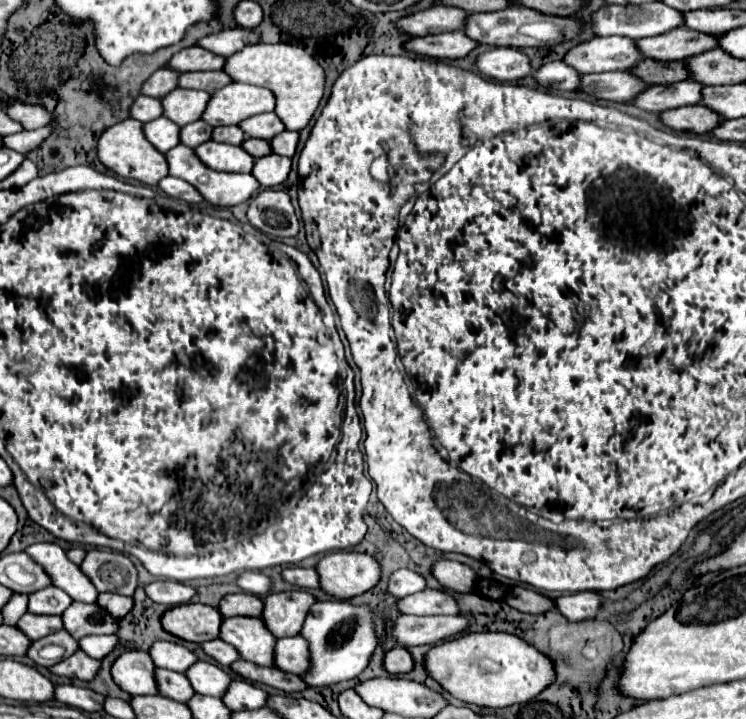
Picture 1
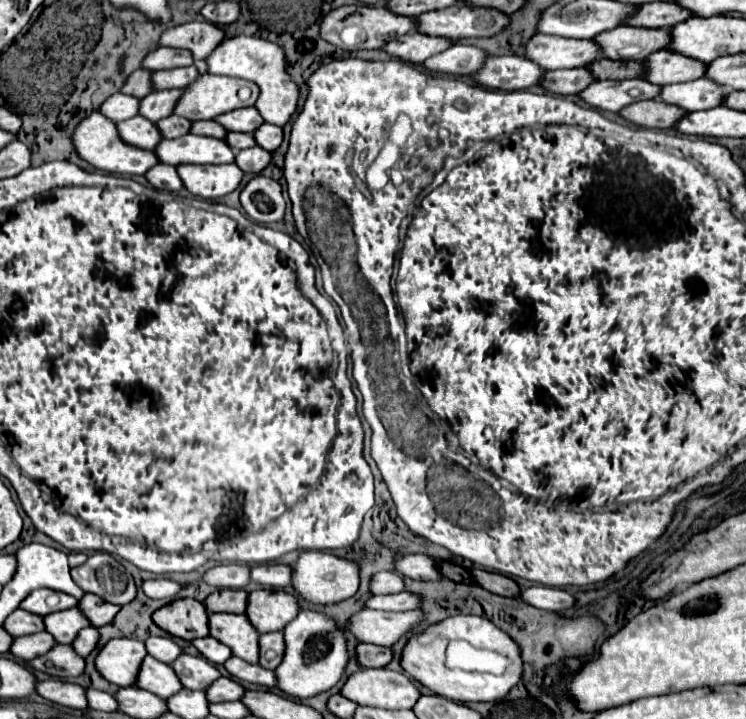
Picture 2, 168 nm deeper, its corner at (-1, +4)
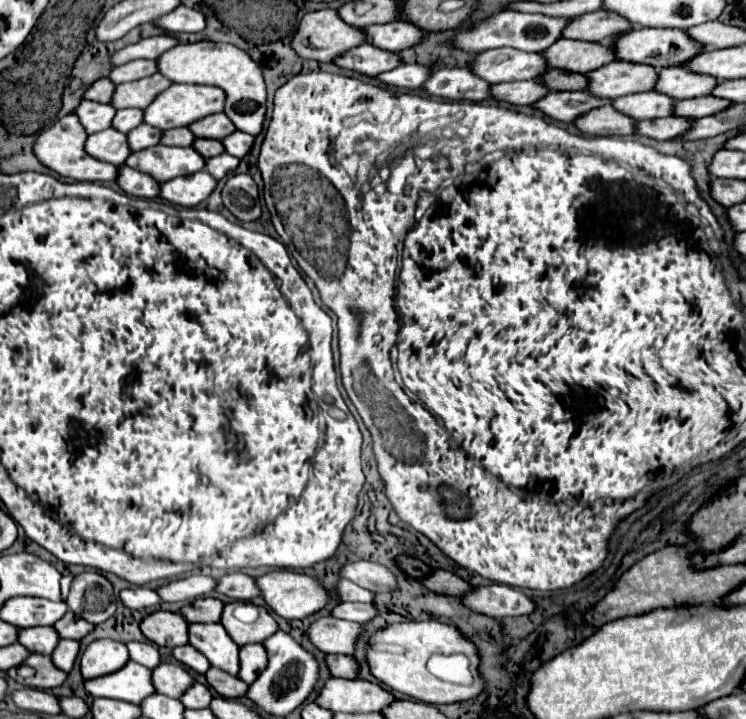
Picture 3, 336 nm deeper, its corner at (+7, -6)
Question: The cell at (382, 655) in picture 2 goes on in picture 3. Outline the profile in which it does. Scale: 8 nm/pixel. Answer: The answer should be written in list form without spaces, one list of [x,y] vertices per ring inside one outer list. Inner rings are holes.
[[[326,654],[324,660],[326,660],[330,676],[336,676],[336,678],[356,678],[356,674],[358,674],[358,664],[354,662],[352,656]]]

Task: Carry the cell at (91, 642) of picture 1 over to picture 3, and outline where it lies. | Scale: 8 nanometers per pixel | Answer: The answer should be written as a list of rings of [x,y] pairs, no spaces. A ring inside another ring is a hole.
[[[60,640],[56,650],[52,652],[54,666],[64,672],[70,672],[74,666],[74,660],[78,656],[78,650],[80,650],[80,644],[76,640]]]

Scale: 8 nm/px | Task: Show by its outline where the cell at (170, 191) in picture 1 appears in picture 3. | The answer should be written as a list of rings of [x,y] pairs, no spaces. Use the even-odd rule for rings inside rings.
[[[126,164],[118,166],[120,174],[116,174],[116,184],[130,196],[138,196],[138,198],[156,198],[160,192],[160,184],[154,182],[152,178],[148,178],[142,172],[132,170]]]

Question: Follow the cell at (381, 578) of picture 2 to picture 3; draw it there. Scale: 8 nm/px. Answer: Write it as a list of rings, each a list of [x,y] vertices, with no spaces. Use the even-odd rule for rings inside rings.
[[[342,578],[336,584],[336,594],[338,594],[340,602],[372,602],[374,600],[372,592],[356,586],[350,580],[342,580]]]

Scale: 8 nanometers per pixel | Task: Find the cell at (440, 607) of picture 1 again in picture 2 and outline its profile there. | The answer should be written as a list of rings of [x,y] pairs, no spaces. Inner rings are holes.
[[[398,592],[398,594],[388,594],[388,596],[372,596],[366,602],[368,608],[374,610],[392,610],[392,612],[404,612],[404,610],[414,610],[422,608],[422,598],[414,592]]]

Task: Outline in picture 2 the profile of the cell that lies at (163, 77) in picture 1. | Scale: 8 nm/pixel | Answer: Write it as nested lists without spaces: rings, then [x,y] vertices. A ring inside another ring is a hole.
[[[138,68],[124,84],[124,94],[136,96],[136,98],[144,98],[152,92],[152,72],[148,72],[146,68]]]

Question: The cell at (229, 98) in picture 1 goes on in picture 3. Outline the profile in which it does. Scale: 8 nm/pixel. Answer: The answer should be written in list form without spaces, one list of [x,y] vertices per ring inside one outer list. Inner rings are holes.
[[[172,84],[168,90],[160,92],[156,100],[144,108],[144,122],[158,128],[158,130],[168,130],[168,128],[180,128],[188,126],[204,116],[222,112],[224,108],[224,92],[214,86],[190,86],[190,84]]]

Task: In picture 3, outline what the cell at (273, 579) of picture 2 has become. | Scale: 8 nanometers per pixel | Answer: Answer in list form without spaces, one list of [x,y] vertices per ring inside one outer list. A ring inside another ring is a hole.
[[[232,572],[232,574],[222,576],[218,580],[216,592],[224,594],[224,596],[228,596],[232,600],[242,600],[242,602],[248,602],[248,600],[260,596],[260,590],[256,588],[254,578],[250,578],[244,572]]]

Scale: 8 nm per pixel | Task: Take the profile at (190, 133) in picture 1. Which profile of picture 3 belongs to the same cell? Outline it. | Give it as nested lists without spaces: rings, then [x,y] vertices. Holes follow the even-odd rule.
[[[140,124],[140,126],[136,126],[136,130],[130,130],[126,134],[126,138],[128,138],[130,150],[136,152],[136,150],[144,150],[148,146],[158,144],[160,142],[160,134],[162,134],[162,130],[156,130],[152,126],[148,126],[148,124]]]

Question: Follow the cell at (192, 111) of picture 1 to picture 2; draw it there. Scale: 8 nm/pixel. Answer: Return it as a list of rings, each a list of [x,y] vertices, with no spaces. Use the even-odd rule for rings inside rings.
[[[184,88],[178,90],[154,90],[150,92],[146,98],[142,98],[140,102],[140,114],[152,122],[162,120],[164,116],[172,116],[172,108],[176,108],[172,104],[172,100],[180,100]]]

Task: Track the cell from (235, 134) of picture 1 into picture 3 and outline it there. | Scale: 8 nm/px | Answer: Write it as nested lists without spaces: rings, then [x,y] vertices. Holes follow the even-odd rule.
[[[188,128],[166,130],[166,132],[162,132],[162,138],[160,138],[160,144],[166,144],[166,146],[190,146],[192,142],[194,142],[194,138]]]

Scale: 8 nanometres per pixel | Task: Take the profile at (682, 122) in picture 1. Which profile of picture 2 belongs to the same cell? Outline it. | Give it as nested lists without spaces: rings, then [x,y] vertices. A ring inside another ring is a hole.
[[[642,100],[638,104],[630,104],[620,112],[626,120],[644,126],[644,128],[662,128],[670,130],[682,120],[684,110],[674,104],[666,104],[662,100]]]

